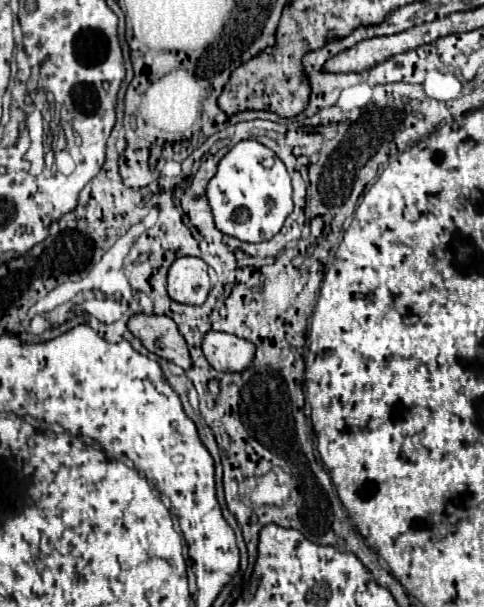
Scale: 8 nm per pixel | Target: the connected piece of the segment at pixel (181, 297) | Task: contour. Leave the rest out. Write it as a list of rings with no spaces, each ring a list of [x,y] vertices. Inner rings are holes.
[[[196,256],[178,258],[168,270],[168,294],[180,304],[204,304],[210,292],[208,264]]]

